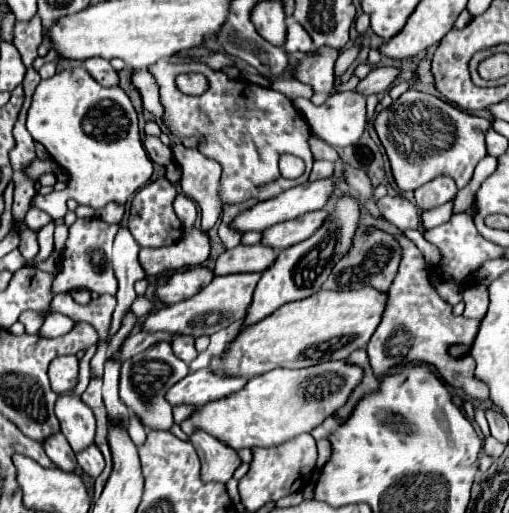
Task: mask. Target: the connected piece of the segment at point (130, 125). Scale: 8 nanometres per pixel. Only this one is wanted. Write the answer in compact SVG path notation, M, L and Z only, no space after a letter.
M83 65L67 67L37 85L27 113L27 131L35 141L45 145L53 161L71 175L65 191L53 191L33 199L33 203L53 219L63 217L67 199L95 209L111 201L125 205L153 175L153 163L143 149L137 113L129 97L121 87L99 85Z

